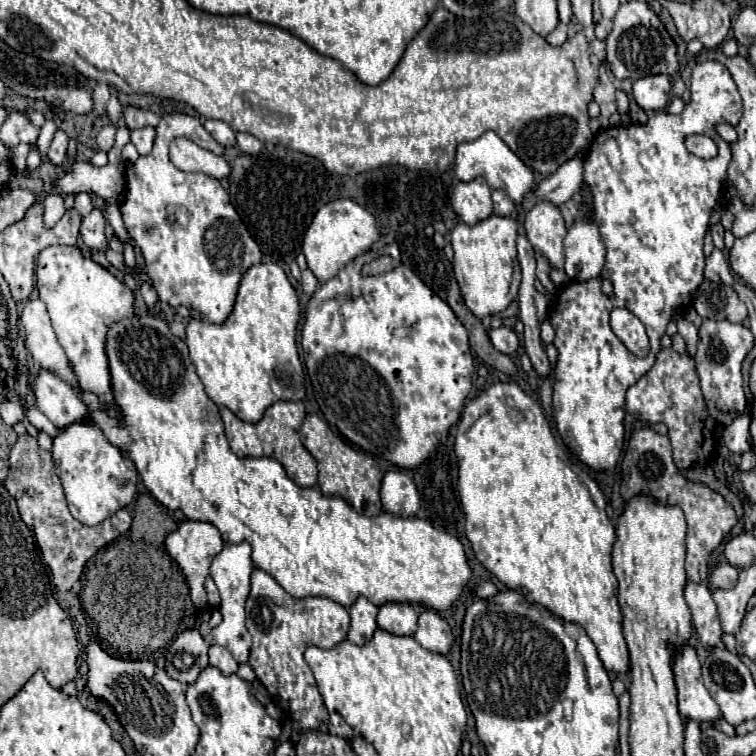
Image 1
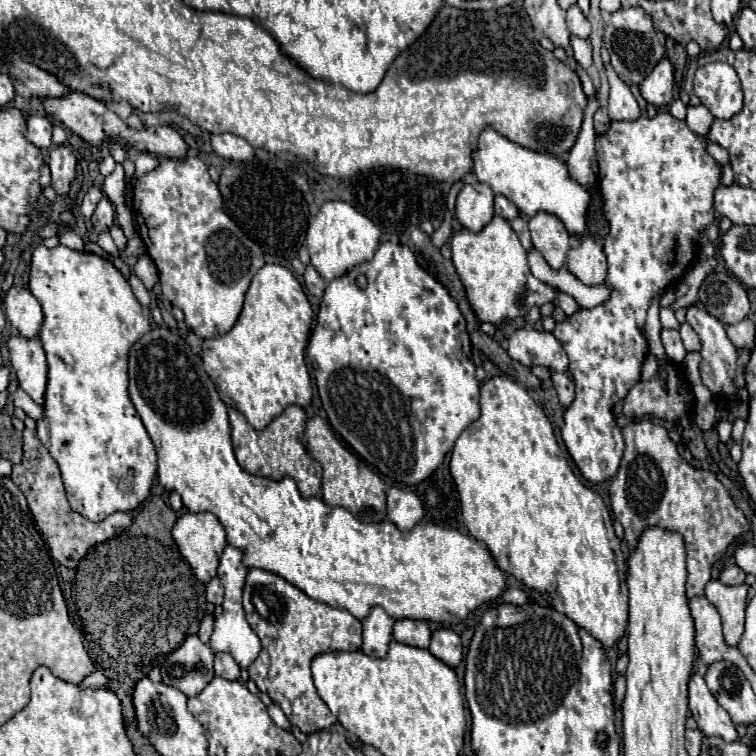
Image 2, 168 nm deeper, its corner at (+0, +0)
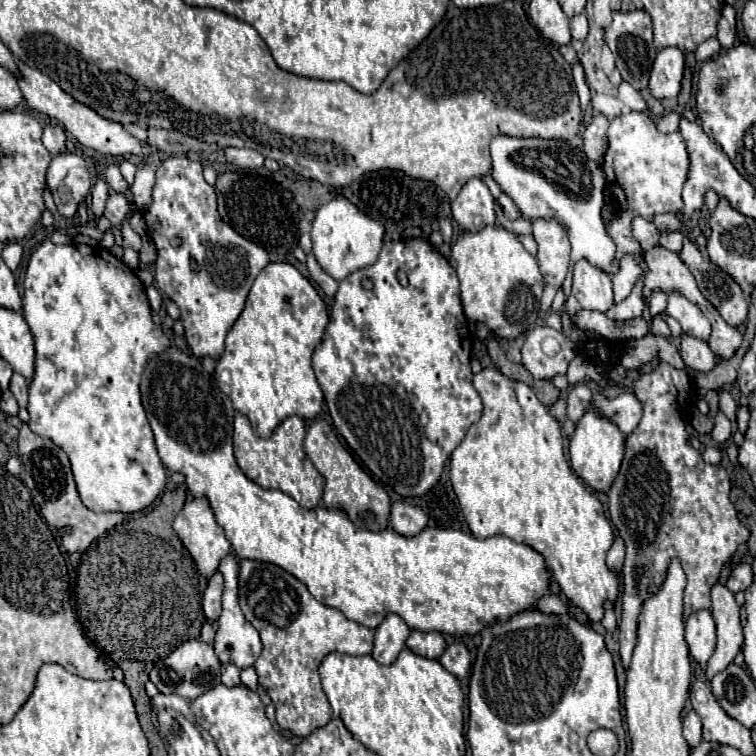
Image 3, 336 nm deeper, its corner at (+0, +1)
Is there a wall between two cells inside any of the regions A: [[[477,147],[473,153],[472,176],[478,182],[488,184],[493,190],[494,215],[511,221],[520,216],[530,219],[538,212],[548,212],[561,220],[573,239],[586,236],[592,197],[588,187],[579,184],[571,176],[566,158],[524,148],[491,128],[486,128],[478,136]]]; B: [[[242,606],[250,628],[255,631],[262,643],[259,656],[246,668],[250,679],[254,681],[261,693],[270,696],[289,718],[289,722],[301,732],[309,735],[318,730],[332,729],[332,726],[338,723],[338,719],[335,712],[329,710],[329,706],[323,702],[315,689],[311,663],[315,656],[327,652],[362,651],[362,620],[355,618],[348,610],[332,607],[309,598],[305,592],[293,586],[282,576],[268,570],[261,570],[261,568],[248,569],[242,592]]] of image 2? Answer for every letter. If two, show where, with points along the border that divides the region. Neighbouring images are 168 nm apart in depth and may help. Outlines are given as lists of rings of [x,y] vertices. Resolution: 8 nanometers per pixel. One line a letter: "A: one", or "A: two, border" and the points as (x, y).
A: two, border (494, 195), (504, 195), (516, 206), (521, 215)
B: one

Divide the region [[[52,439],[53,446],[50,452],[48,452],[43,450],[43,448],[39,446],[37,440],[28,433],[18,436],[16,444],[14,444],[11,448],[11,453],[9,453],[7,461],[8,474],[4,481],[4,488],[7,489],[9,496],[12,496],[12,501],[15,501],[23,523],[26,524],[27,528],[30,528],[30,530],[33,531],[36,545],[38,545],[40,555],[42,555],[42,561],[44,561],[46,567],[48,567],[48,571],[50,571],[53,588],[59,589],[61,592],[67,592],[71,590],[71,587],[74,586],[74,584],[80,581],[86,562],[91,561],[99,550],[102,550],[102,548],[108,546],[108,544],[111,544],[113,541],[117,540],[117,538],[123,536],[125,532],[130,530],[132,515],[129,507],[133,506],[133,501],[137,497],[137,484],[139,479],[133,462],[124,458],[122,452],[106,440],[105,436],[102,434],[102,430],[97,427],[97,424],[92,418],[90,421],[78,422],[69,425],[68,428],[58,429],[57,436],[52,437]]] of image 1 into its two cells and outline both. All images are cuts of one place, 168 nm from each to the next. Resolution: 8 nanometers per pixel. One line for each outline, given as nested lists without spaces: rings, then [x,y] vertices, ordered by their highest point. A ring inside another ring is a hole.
[[[92,418],[90,421],[78,422],[69,425],[68,428],[58,429],[57,436],[52,437],[52,439],[51,455],[57,475],[59,475],[63,485],[68,509],[74,518],[87,526],[96,526],[118,510],[133,506],[133,501],[137,497],[139,481],[135,465],[131,460],[124,458],[122,452],[106,440],[102,430],[97,427]]]
[[[28,433],[18,436],[8,458],[8,474],[4,481],[12,501],[15,501],[20,518],[33,531],[42,561],[50,571],[53,588],[71,590],[83,573],[85,564],[108,544],[130,530],[132,515],[129,508],[122,508],[96,526],[87,526],[73,517],[68,509],[63,485],[57,475],[51,451],[43,450]]]

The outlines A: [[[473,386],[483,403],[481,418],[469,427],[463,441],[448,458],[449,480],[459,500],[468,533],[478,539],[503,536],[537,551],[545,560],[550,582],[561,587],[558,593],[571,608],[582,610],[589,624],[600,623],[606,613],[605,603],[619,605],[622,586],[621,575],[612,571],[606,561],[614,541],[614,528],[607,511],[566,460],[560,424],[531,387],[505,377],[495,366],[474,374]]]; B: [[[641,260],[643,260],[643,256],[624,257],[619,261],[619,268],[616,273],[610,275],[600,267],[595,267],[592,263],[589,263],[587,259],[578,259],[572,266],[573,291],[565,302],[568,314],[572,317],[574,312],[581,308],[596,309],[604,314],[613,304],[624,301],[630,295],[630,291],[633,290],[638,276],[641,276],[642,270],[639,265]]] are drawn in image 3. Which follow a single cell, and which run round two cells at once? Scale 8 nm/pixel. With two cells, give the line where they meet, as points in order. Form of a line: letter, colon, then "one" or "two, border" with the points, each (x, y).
A: one
B: two, border (611, 275), (612, 299), (614, 303)

